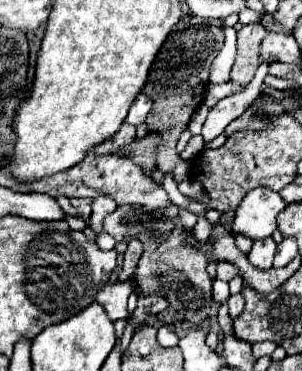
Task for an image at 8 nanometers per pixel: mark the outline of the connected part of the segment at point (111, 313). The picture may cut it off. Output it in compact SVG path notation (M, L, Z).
M132 279L108 283L108 285L104 285L104 289L100 289L100 293L96 295L96 301L102 303L102 307L106 309L108 317L110 317L112 321L126 319L126 317L128 317L126 301L128 301L128 297L130 297L132 291L134 291Z

